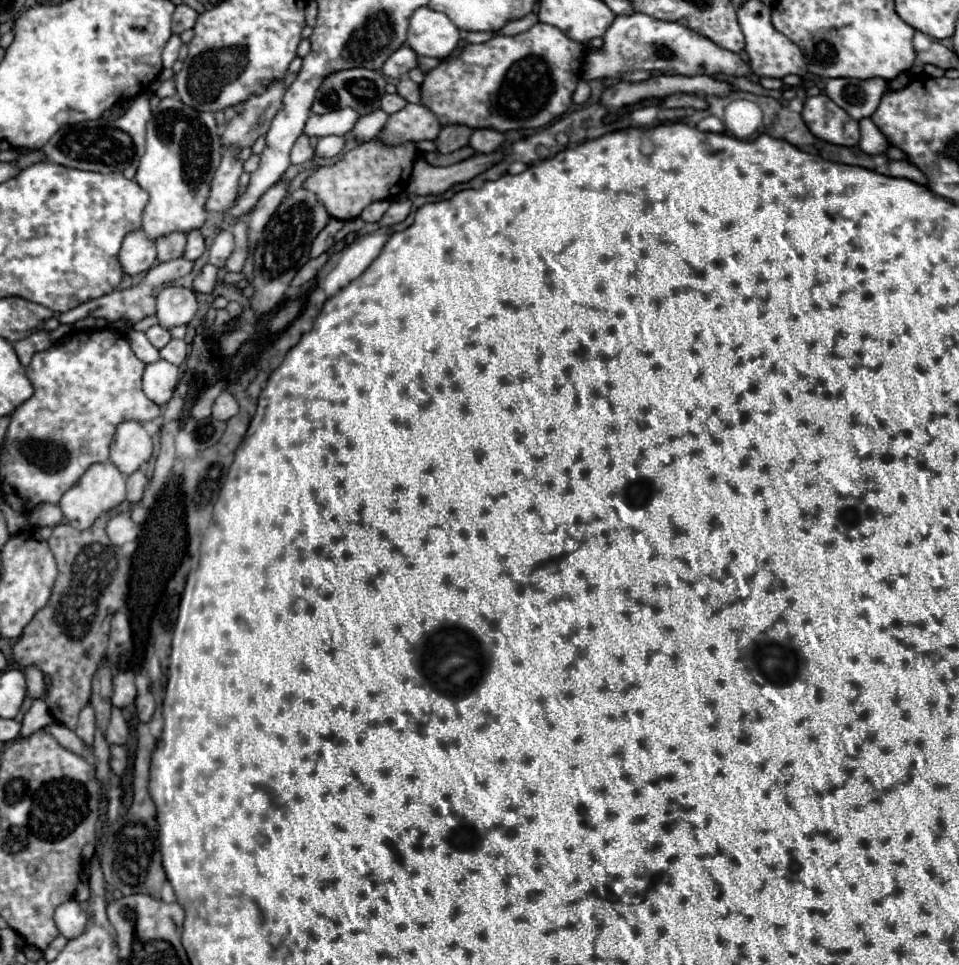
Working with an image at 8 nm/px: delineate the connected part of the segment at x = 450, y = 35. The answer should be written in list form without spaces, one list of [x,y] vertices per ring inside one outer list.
[[[422,6],[412,14],[406,44],[418,56],[430,56],[438,60],[448,58],[458,46],[458,40],[460,32],[446,14],[428,6]]]

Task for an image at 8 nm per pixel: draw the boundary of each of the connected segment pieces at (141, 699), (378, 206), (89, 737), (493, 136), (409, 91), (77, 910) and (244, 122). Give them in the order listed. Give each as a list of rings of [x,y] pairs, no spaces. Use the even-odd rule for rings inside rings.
[[[150,692],[140,694],[136,698],[136,712],[138,712],[138,718],[142,722],[148,722],[152,718],[152,714],[154,714],[154,698],[152,698]]]
[[[380,200],[380,202],[372,202],[370,206],[366,206],[366,210],[362,210],[360,218],[366,222],[380,222],[380,218],[384,216],[384,212],[388,210],[390,202],[388,200]]]
[[[88,704],[88,706],[80,712],[80,720],[78,720],[78,728],[76,728],[78,738],[80,738],[88,748],[92,748],[92,742],[94,742],[94,730],[96,730],[94,710],[92,710],[92,706]]]
[[[474,130],[472,136],[470,136],[470,140],[468,140],[468,146],[474,148],[476,152],[490,154],[502,142],[504,142],[504,134],[498,134],[496,130]]]
[[[408,76],[400,78],[400,82],[398,82],[396,88],[398,88],[398,94],[402,98],[406,98],[408,102],[420,102],[420,86],[414,84]]]
[[[68,900],[56,908],[54,920],[56,920],[60,934],[70,940],[70,938],[76,938],[78,934],[84,932],[86,922],[88,922],[88,914],[82,910],[82,906],[76,900]]]
[[[274,80],[262,94],[252,94],[244,102],[242,112],[224,126],[222,146],[236,146],[242,150],[250,148],[260,136],[264,136],[272,118],[278,114],[278,110],[284,108],[284,92],[284,84]]]

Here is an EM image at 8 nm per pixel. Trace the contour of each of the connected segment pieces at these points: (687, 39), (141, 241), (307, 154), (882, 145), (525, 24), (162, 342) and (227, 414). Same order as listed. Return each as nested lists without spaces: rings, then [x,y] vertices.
[[[646,14],[616,16],[614,24],[604,36],[604,48],[594,50],[586,56],[582,76],[584,80],[594,78],[620,78],[626,82],[644,82],[646,78],[660,74],[730,74],[730,76],[750,76],[750,66],[734,52],[716,46],[712,40],[692,32],[688,26],[678,22],[654,20]]]
[[[134,230],[126,234],[118,260],[130,276],[146,272],[156,264],[156,244],[144,234],[144,230]]]
[[[302,134],[302,136],[296,140],[290,158],[292,158],[292,164],[304,164],[304,162],[310,162],[310,160],[316,158],[314,148],[310,146],[310,138],[308,138],[306,134]]]
[[[870,118],[860,120],[860,150],[874,156],[874,154],[884,154],[886,148],[890,146],[888,138],[874,126]]]
[[[530,12],[528,16],[524,18],[518,18],[518,20],[510,20],[502,30],[498,30],[496,34],[500,36],[514,36],[514,34],[520,34],[520,32],[526,32],[530,30],[534,24],[538,22],[538,16],[534,12]]]
[[[152,326],[148,332],[146,332],[146,336],[148,336],[148,340],[152,342],[152,346],[154,348],[164,348],[168,342],[170,342],[170,332],[166,330],[166,328],[162,328],[162,326]]]
[[[222,392],[212,406],[212,416],[216,420],[230,420],[232,416],[238,414],[238,402],[230,392]]]

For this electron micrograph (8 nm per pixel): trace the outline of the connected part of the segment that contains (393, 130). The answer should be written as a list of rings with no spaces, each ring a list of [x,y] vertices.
[[[406,104],[400,112],[390,114],[386,126],[378,134],[378,142],[398,146],[404,142],[434,140],[440,132],[440,122],[422,104]]]

